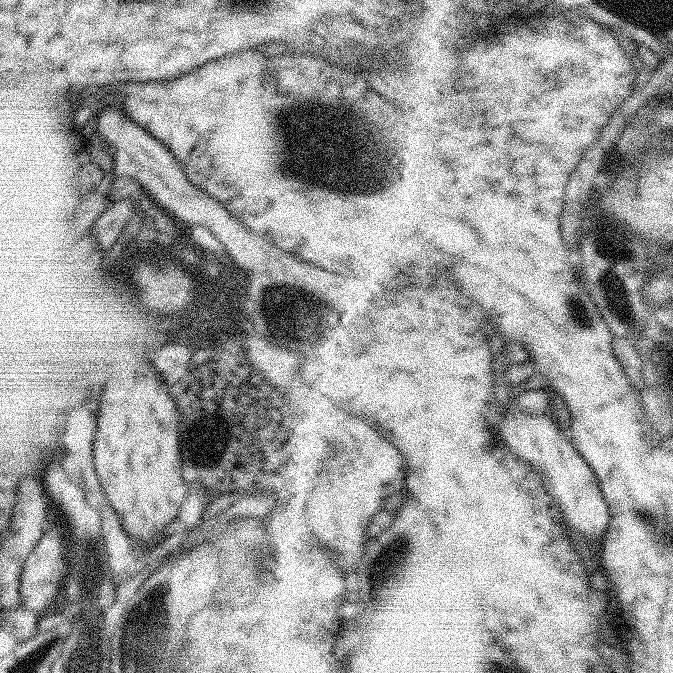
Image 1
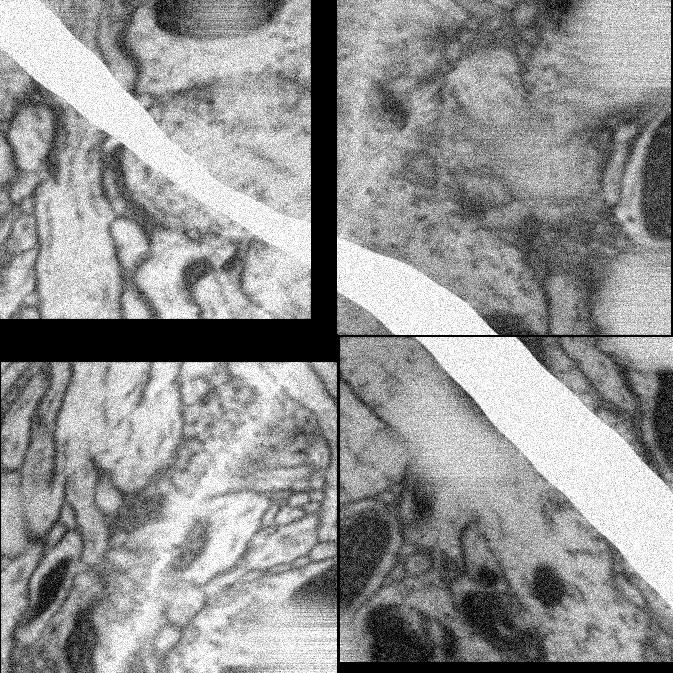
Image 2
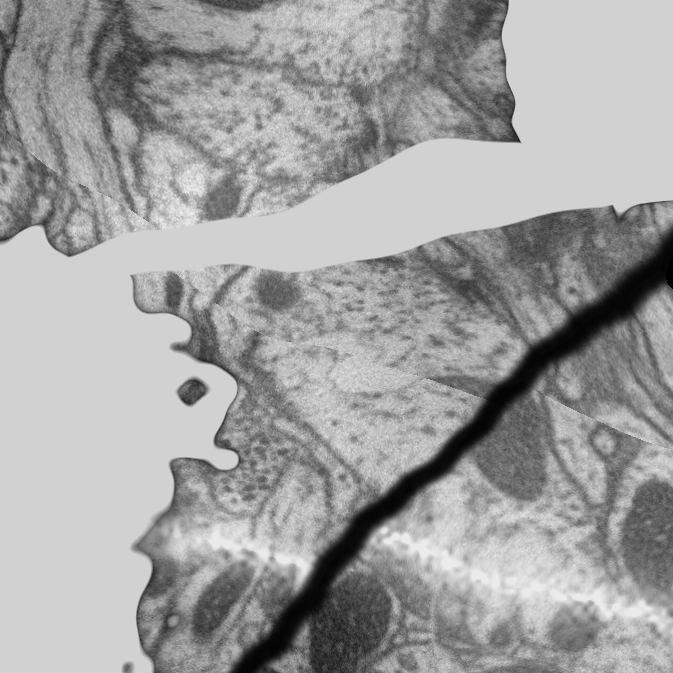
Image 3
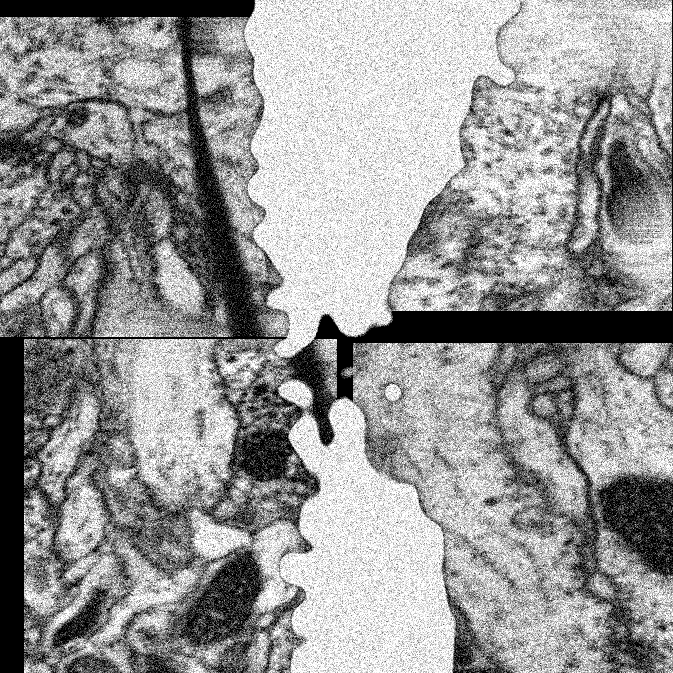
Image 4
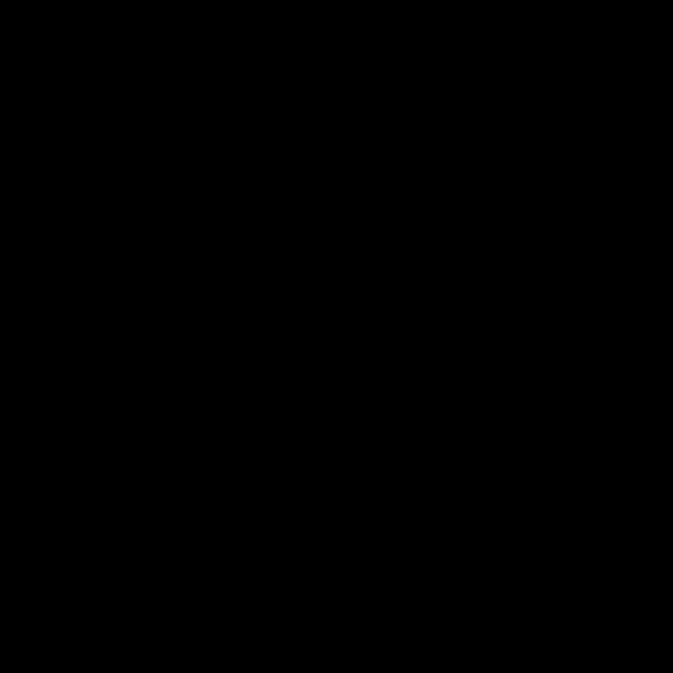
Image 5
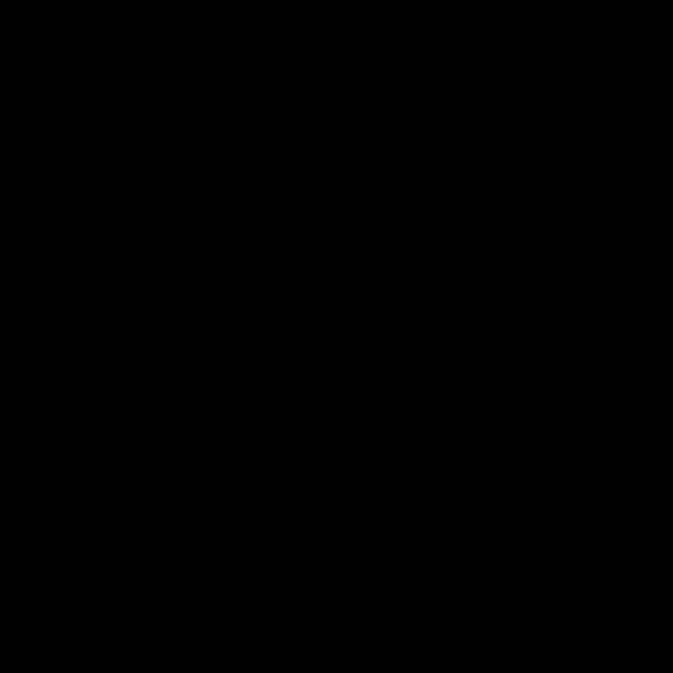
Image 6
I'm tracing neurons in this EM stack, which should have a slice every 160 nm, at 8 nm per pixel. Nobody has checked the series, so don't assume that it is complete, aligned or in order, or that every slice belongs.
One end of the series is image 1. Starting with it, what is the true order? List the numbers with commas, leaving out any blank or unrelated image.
1, 4, 2, 3

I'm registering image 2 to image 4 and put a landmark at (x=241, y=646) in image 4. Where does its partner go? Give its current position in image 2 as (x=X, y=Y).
(x=159, y=628)

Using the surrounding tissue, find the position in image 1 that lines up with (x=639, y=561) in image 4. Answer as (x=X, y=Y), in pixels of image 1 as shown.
(x=651, y=556)

